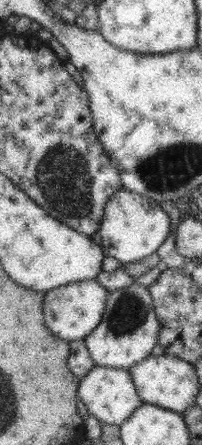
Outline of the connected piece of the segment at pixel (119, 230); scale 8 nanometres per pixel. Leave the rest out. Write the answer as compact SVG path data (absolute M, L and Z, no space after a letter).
M124 188L119 189L107 202L100 229L101 246L105 256L112 256L122 262L138 262L157 252L171 232L169 215L152 200Z

